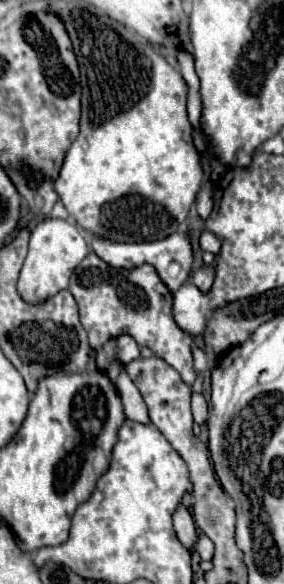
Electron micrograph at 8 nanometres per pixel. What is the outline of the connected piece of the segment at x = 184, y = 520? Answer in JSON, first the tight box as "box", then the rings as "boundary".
{"box":[173,505,197,551],"boundary":[[[183,505],[175,511],[175,515],[173,515],[173,525],[175,525],[177,537],[179,537],[179,541],[183,543],[183,547],[189,549],[189,551],[195,551],[195,537],[197,537],[195,523],[193,523],[191,513],[189,513]]]}

